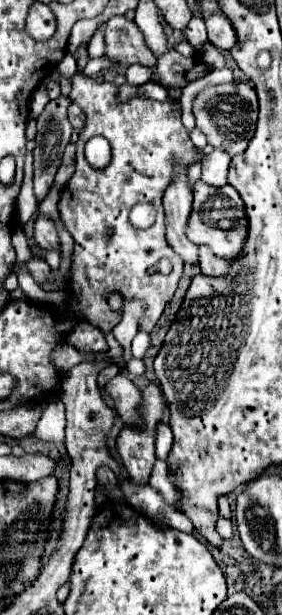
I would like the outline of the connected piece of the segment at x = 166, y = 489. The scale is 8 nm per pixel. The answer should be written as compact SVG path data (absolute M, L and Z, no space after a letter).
M159 459L155 461L151 477L149 477L149 485L151 485L151 487L155 487L155 489L163 495L163 499L165 499L165 503L167 503L167 505L175 507L179 493L175 493L175 489L173 489L171 475L169 475L169 467L167 467L167 463L165 463L165 461L159 461Z

